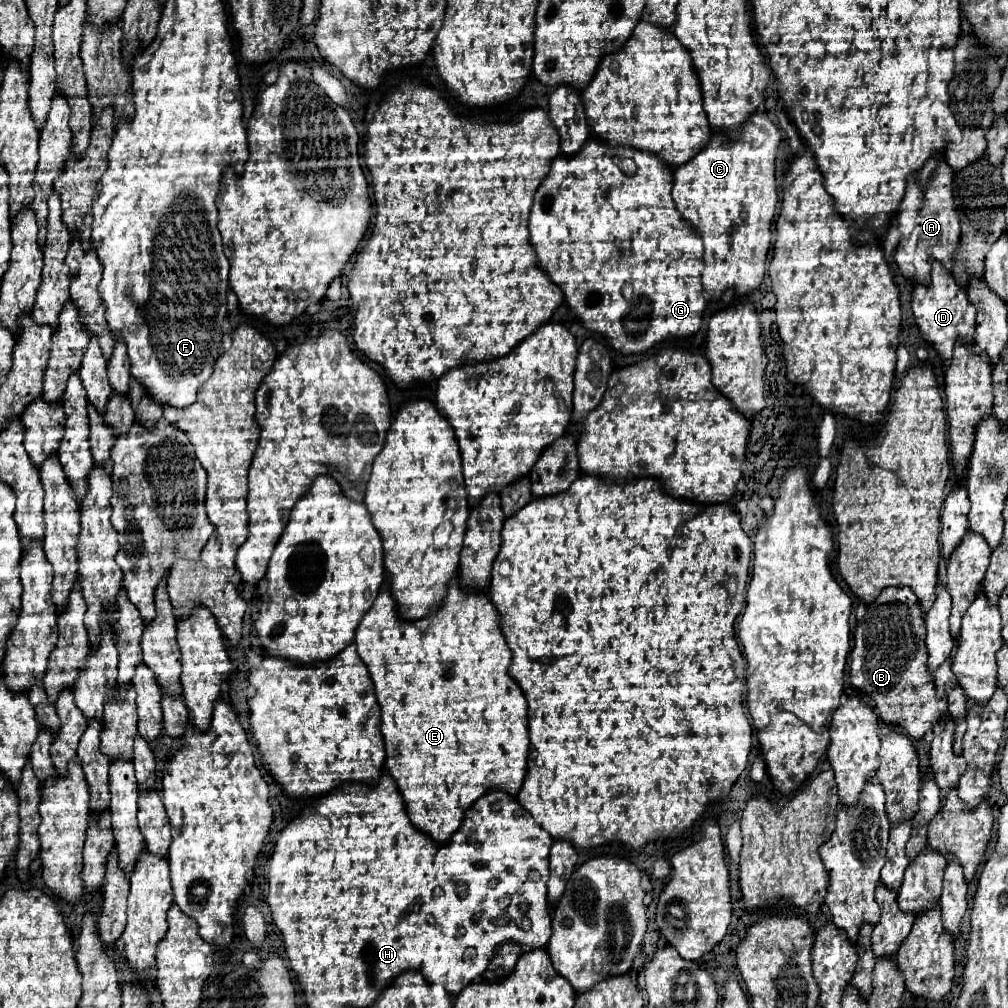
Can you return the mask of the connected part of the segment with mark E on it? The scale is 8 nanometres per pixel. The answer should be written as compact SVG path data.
M452 579L444 607L418 619L418 623L408 623L398 617L396 603L388 585L384 585L372 609L364 615L354 643L368 667L382 707L386 771L396 781L414 827L430 835L438 845L446 845L462 825L458 811L466 811L480 795L490 793L494 787L512 797L518 795L526 777L530 747L526 699L518 683L508 675L512 651L500 631L500 617L486 595L470 595L460 589L458 579Z

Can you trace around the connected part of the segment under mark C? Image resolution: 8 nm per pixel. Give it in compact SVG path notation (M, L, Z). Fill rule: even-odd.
M756 111L756 115L744 123L738 141L728 141L728 135L716 131L694 159L674 169L672 197L680 217L702 235L702 287L714 301L728 289L734 289L736 295L750 295L764 281L778 205L774 175L778 143L778 127L764 111Z

